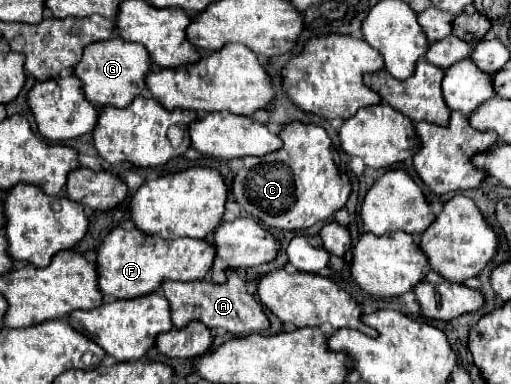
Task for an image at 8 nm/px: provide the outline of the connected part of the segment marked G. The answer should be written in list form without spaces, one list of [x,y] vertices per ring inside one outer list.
[[[109,38],[107,42],[95,42],[95,46],[87,46],[87,54],[83,54],[83,62],[75,66],[75,76],[81,78],[85,98],[95,106],[117,106],[125,108],[127,102],[141,96],[147,90],[145,78],[151,70],[151,56],[147,48],[137,42],[127,42],[123,38]]]

